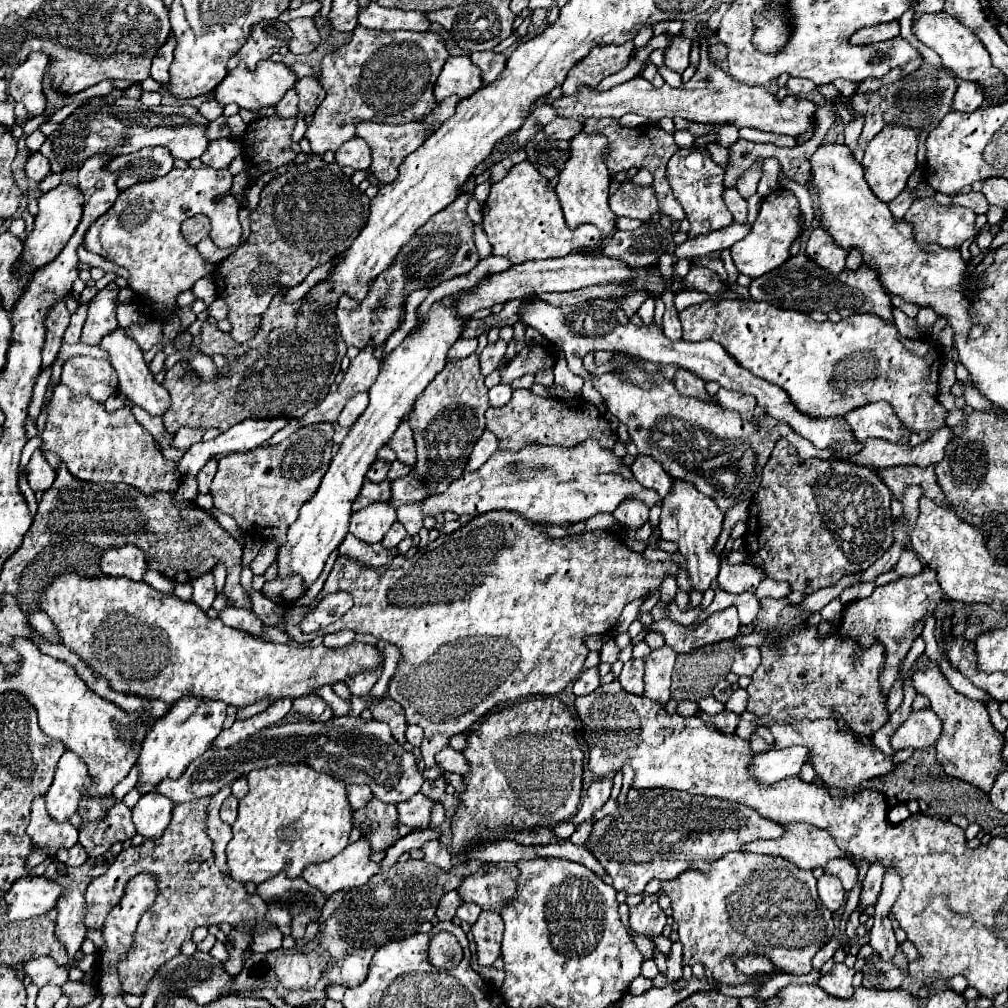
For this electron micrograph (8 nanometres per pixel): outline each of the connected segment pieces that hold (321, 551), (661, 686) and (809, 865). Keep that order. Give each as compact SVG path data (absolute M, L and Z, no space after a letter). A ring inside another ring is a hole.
M452 297L436 301L422 321L422 327L408 335L402 345L398 345L382 363L376 383L370 387L370 405L350 427L346 439L340 443L338 453L332 457L328 471L324 473L316 493L300 507L298 519L288 527L286 543L278 549L276 565L278 577L300 575L304 587L308 589L322 573L322 567L330 553L342 543L348 533L350 507L362 489L364 475L372 461L376 461L376 451L392 437L398 423L412 411L414 401L426 389L426 385L436 377L436 373L446 365L446 351L454 345L464 329L460 315L452 311Z
M668 645L656 649L646 659L646 673L644 673L644 697L650 697L662 705L670 701L670 677L674 669L676 653L668 649Z
M790 823L784 825L784 829L786 833L780 839L774 841L758 839L754 843L744 845L742 851L778 855L790 859L794 865L806 871L824 867L832 859L852 859L850 853L844 853L840 847L836 847L834 839L826 831L820 831L818 827L812 827L808 823Z

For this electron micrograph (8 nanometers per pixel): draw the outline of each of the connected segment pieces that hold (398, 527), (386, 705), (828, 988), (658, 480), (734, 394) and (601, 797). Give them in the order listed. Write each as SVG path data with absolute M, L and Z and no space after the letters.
M396 521L396 523L390 527L390 531L384 535L382 545L384 545L386 549L394 549L404 537L406 537L406 529L404 529L404 525L402 525L400 521Z
M384 695L384 697L378 699L378 701L370 701L368 709L372 711L372 715L374 715L376 721L384 721L384 723L390 725L390 731L392 731L394 739L396 739L400 745L406 743L406 735L404 735L406 719L404 719L402 707L400 707L396 701L392 701L388 695Z
M836 963L832 967L830 973L826 973L818 985L832 997L840 997L840 999L846 999L846 997L852 997L854 993L854 987L852 987L852 977L854 977L854 969L848 969L844 963Z
M638 455L630 469L636 481L640 481L640 485L658 491L660 497L666 497L666 493L670 491L672 477L668 477L668 473L664 473L664 469L660 469L660 465L652 457Z
M720 389L714 397L722 407L730 409L730 411L738 411L740 417L744 417L744 421L752 419L752 411L756 407L756 399L752 395L744 395L738 391L728 391L728 389Z
M606 777L606 779L598 779L594 781L586 795L582 797L582 803L580 803L580 809L578 813L572 817L572 823L578 827L580 823L584 821L592 821L594 819L594 813L600 811L604 807L604 803L610 799L610 789L612 789L612 779Z

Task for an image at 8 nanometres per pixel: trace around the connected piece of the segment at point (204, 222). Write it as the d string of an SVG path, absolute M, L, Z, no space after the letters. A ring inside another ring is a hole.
M198 213L196 217L190 217L182 223L182 235L192 247L196 247L202 239L206 239L208 233L210 233L210 221L202 213Z

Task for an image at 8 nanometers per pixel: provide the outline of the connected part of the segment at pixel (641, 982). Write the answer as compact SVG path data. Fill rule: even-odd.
M640 975L640 977L636 977L636 981L632 981L632 985L628 987L628 991L630 991L632 995L640 995L640 993L648 991L650 987L652 987L652 979L644 979L644 977Z

